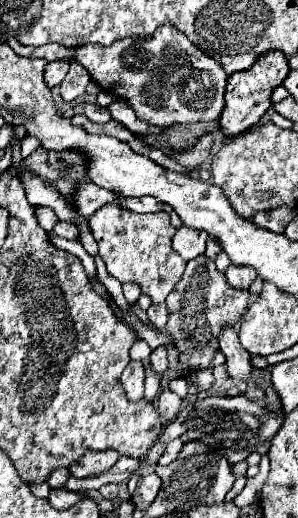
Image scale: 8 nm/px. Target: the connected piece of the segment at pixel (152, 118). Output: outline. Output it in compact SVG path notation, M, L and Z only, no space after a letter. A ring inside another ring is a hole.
M164 24L146 38L122 38L112 46L84 44L66 48L62 44L38 46L32 58L78 60L92 76L92 80L106 92L126 100L136 112L138 120L152 126L168 126L176 122L212 122L220 118L224 108L226 72L222 66L200 52L180 30Z

